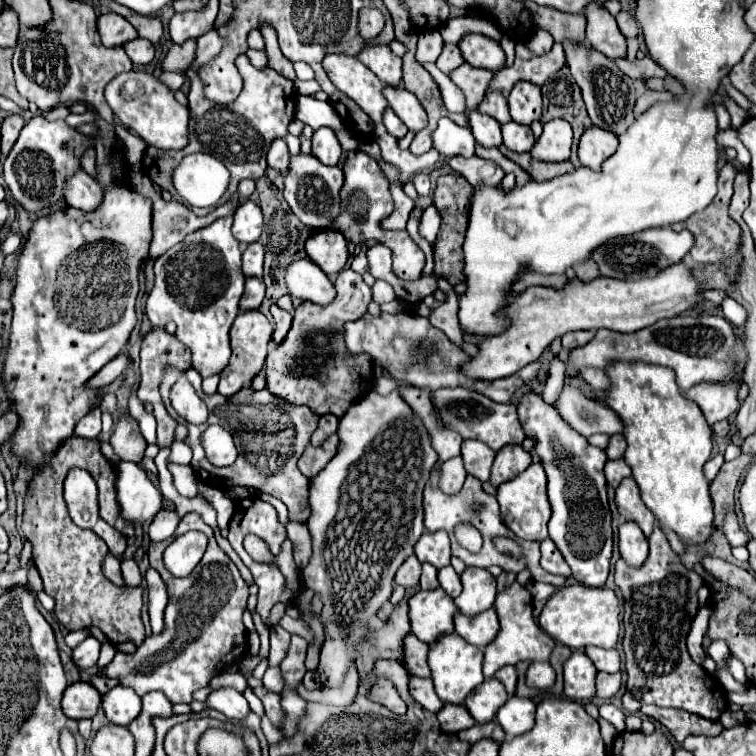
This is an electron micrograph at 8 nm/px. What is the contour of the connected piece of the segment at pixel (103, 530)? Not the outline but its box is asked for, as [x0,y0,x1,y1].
[63,468,127,560]

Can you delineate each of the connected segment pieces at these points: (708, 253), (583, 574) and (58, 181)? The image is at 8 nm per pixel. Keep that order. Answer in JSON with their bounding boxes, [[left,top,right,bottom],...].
[[673,164,741,280],[517,394,613,586],[3,116,91,212]]

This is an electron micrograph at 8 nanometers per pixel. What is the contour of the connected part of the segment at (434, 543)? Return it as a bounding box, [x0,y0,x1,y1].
[415,532,451,568]

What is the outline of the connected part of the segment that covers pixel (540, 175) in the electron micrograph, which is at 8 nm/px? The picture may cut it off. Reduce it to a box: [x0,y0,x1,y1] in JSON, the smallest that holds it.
[499,146,573,180]

